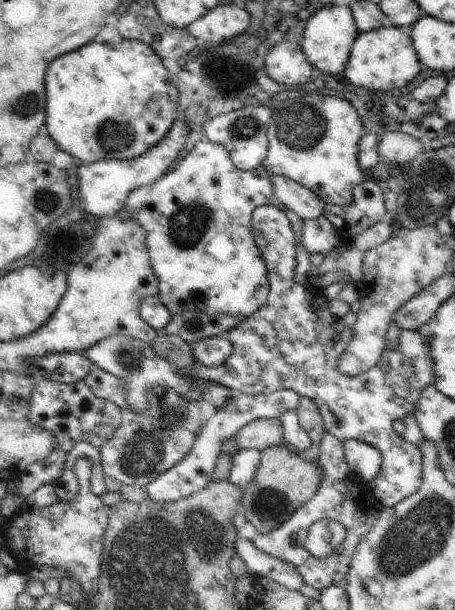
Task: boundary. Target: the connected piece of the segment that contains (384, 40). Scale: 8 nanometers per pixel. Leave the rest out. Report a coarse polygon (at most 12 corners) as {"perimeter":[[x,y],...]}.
{"perimeter":[[387,25],[356,37],[344,74],[395,93],[422,69],[412,39]]}

